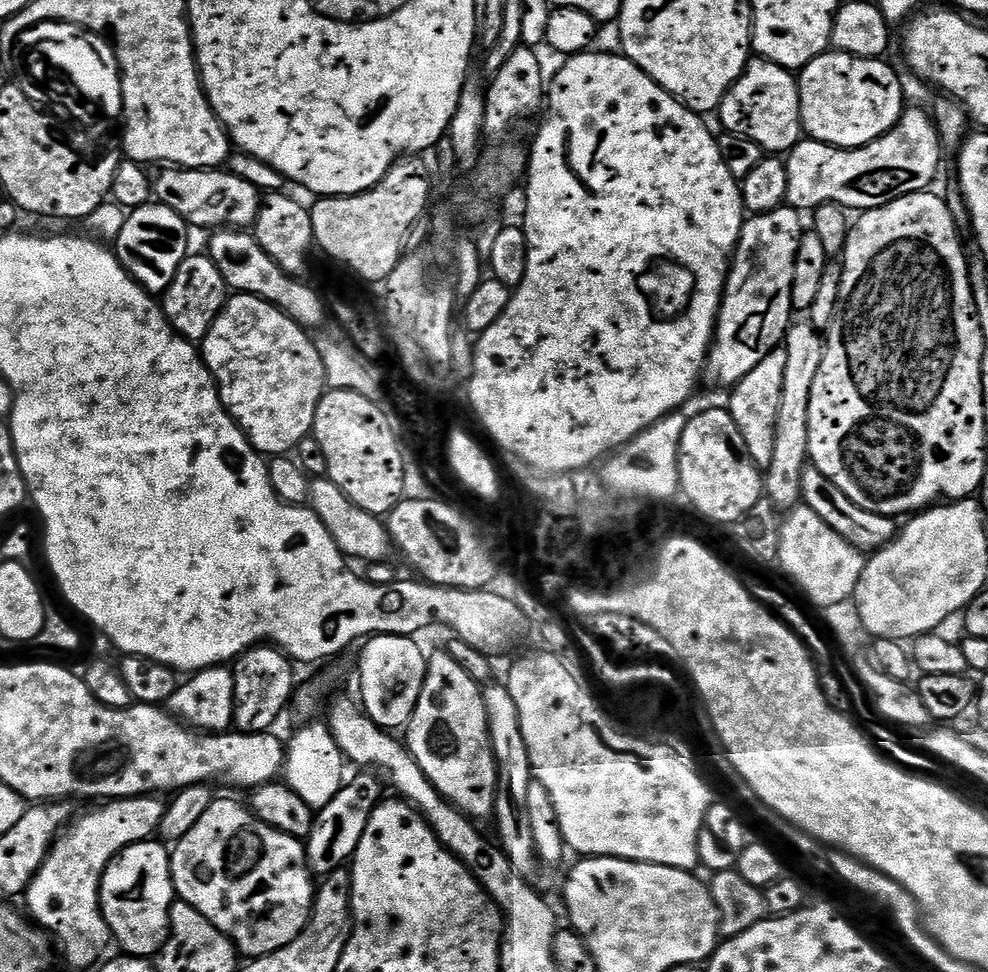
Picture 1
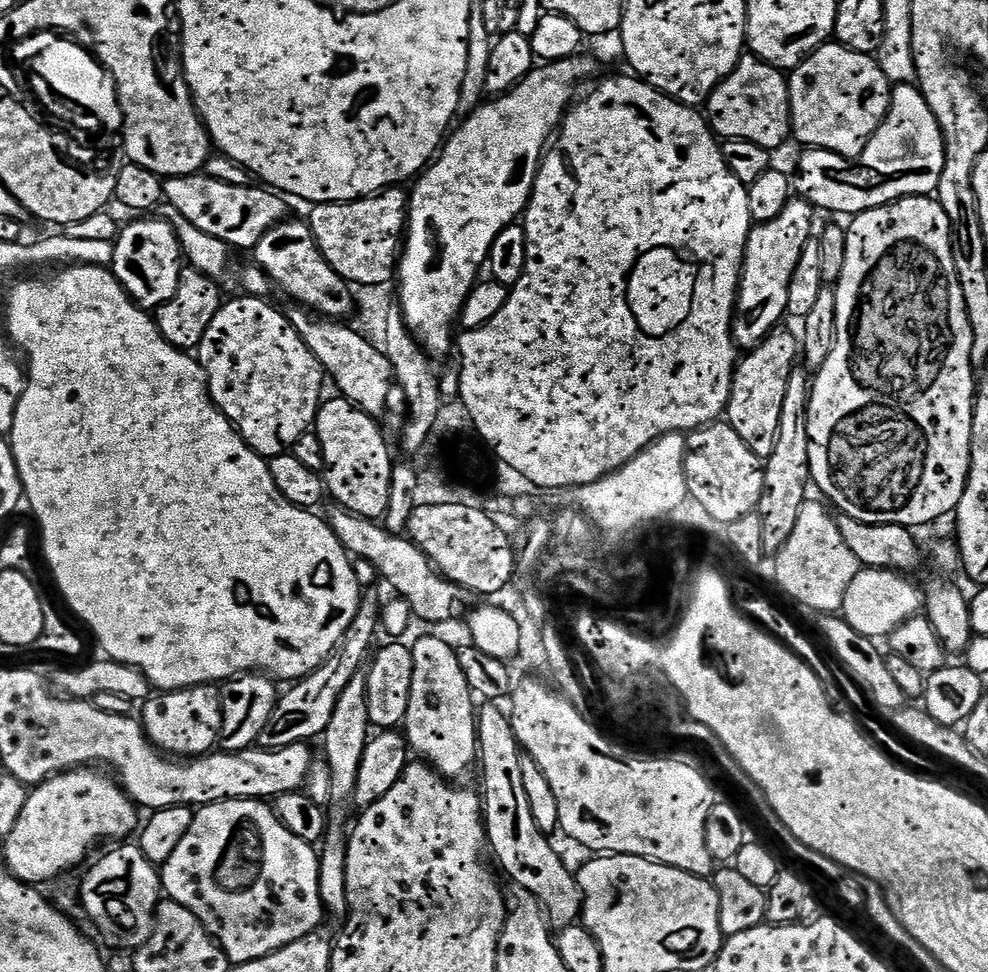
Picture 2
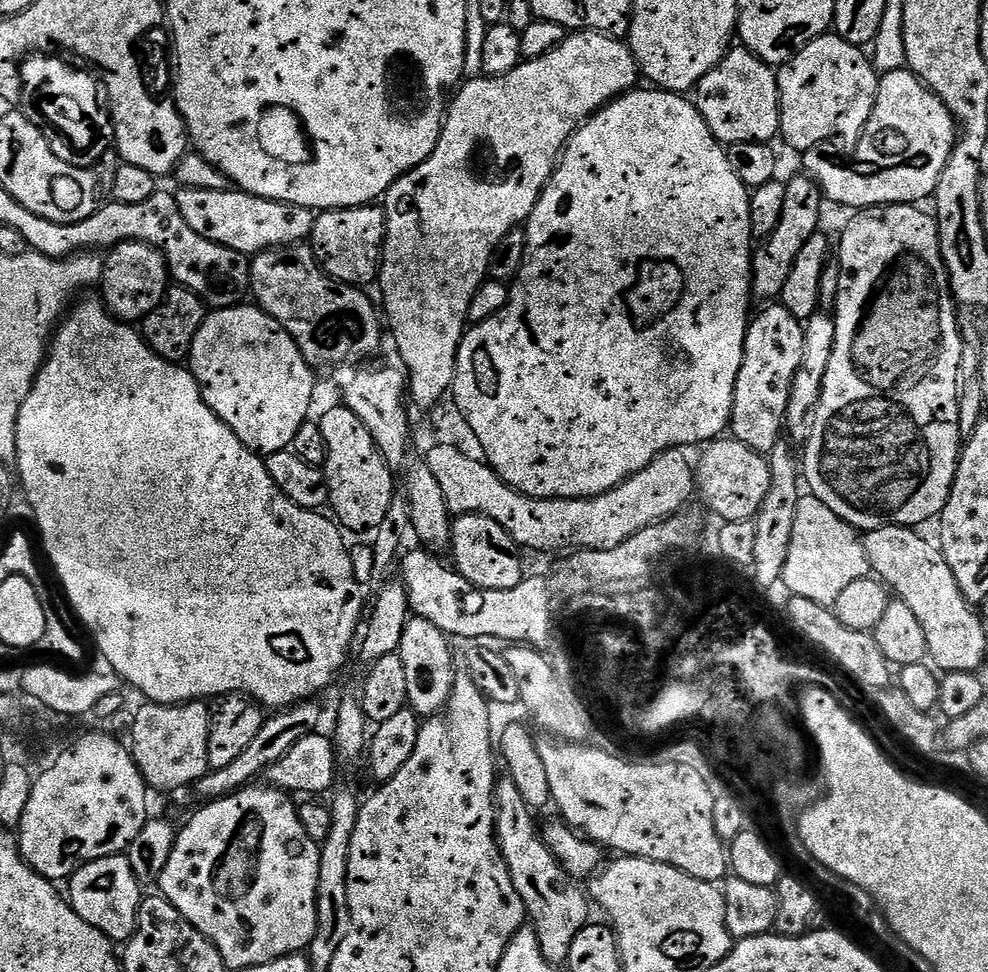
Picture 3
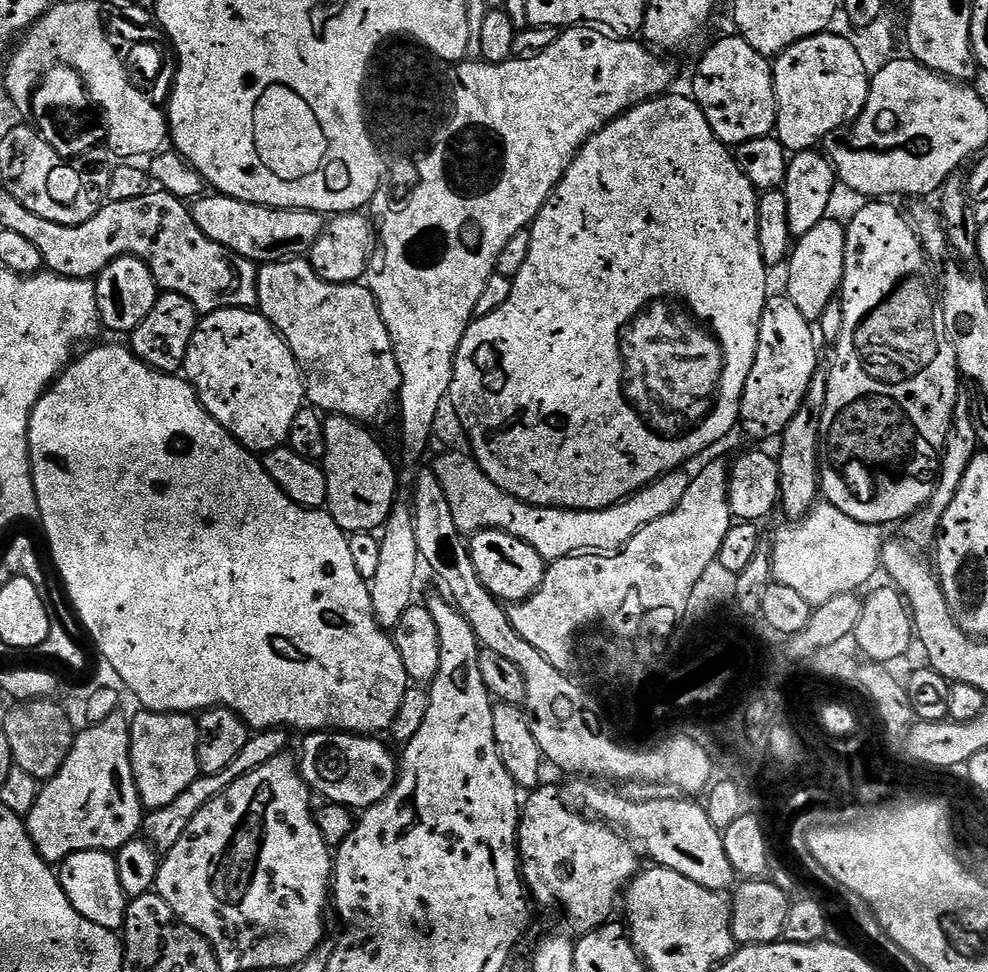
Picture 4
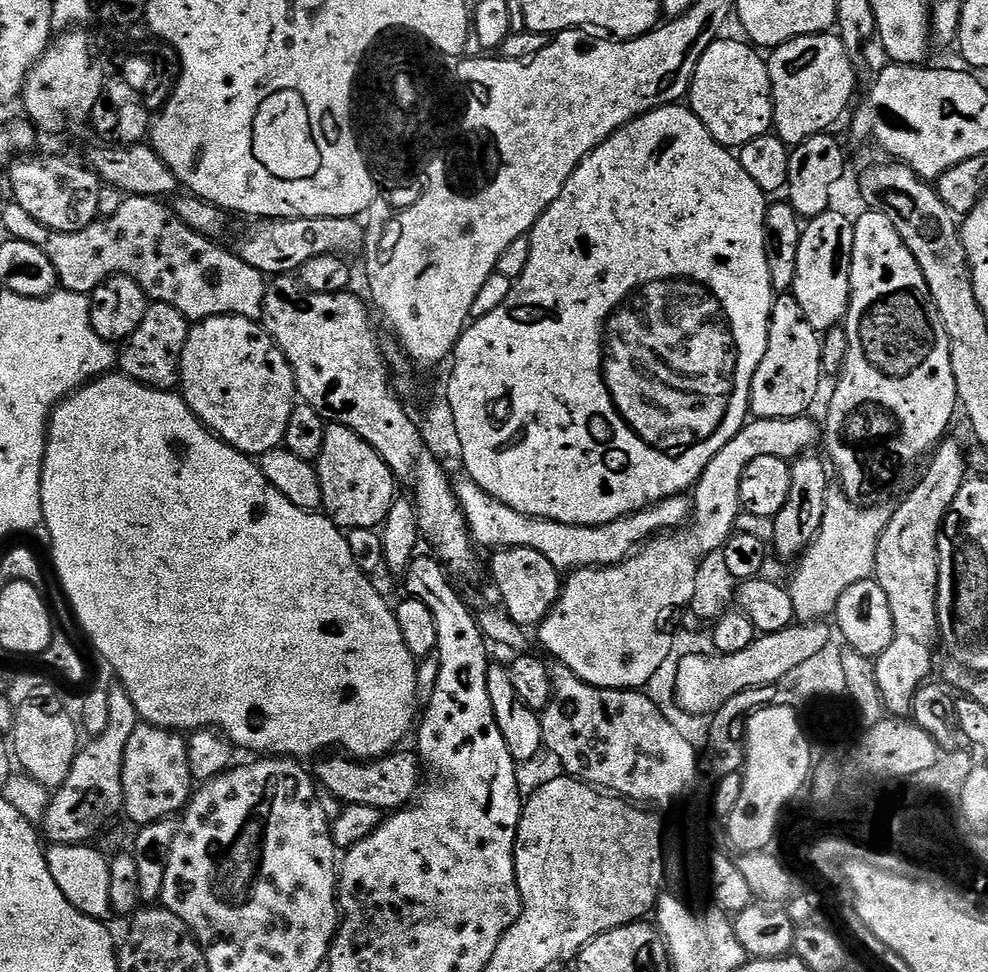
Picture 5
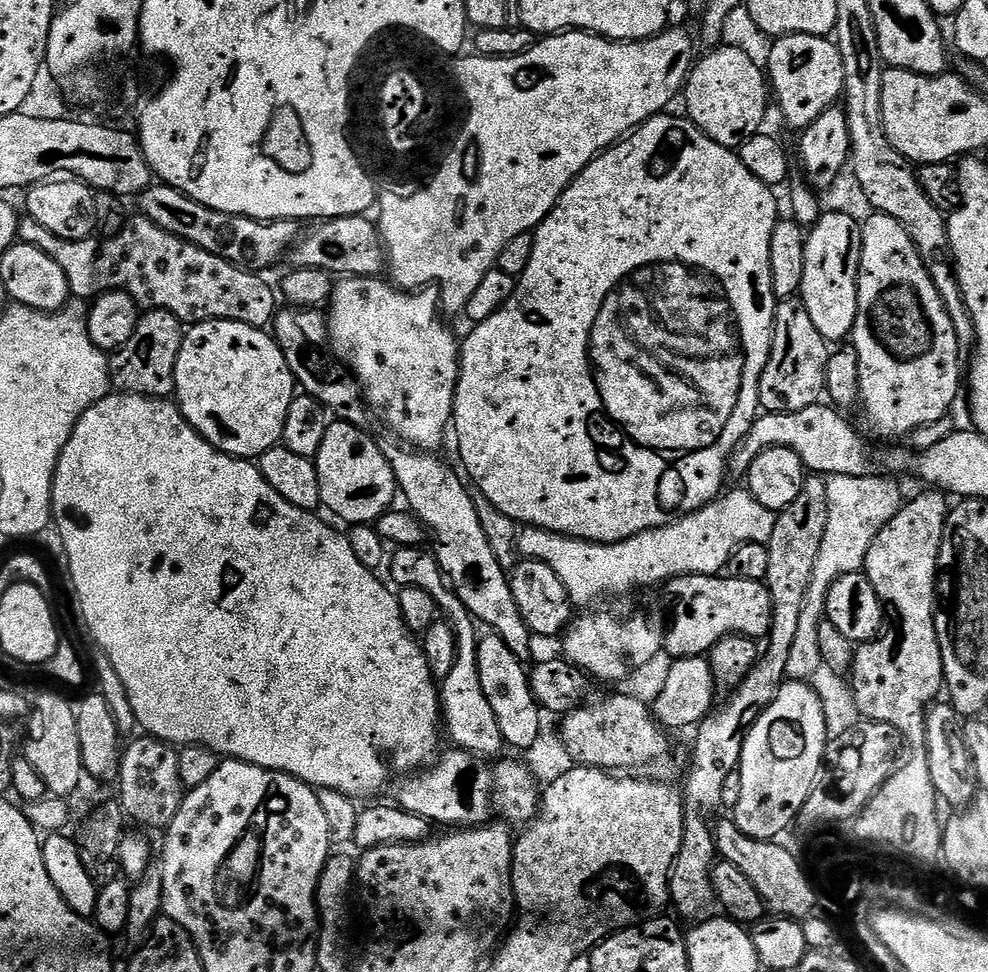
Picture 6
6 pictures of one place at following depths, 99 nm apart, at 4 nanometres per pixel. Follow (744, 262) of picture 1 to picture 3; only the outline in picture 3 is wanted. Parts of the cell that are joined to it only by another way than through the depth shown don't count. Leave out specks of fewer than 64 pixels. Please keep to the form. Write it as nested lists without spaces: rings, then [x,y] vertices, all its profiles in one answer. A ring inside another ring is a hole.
[[[799,174],[786,183],[786,203],[782,206],[782,222],[774,230],[774,234],[763,241],[764,252],[757,251],[752,257],[752,290],[764,302],[779,297],[786,286],[786,278],[790,278],[790,270],[794,270],[794,258],[802,246],[821,227],[820,211],[826,205],[826,197],[820,190],[820,185],[807,174]]]

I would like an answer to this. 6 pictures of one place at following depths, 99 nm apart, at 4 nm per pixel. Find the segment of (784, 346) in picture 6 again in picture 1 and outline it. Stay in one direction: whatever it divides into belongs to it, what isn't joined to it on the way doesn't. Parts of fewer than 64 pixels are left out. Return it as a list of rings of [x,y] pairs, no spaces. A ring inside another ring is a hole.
[[[783,347],[775,348],[742,382],[731,389],[732,401],[726,404],[728,413],[734,418],[734,426],[742,434],[742,442],[746,442],[746,450],[750,458],[761,470],[770,466],[774,459],[774,438],[778,434],[778,406],[782,402],[782,381],[786,374],[786,354]]]

